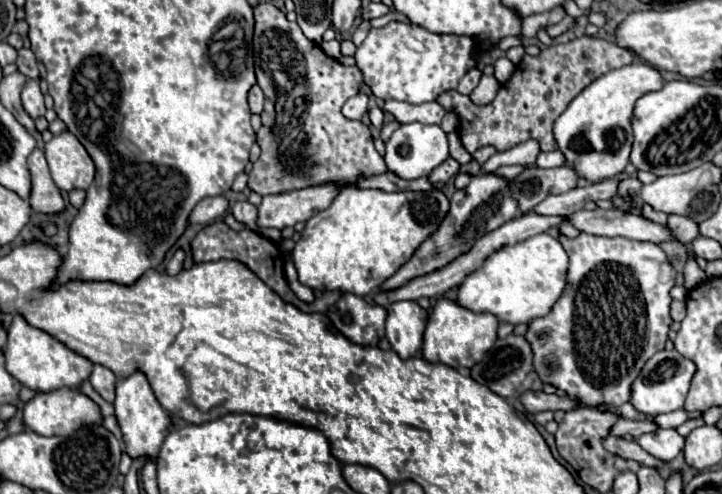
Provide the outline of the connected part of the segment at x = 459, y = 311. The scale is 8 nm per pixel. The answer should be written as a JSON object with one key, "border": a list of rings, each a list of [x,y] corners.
{"border":[[[440,297],[428,317],[428,325],[424,331],[424,359],[432,363],[444,363],[448,367],[474,367],[484,353],[496,341],[498,317],[492,313],[474,313],[452,299]]]}

